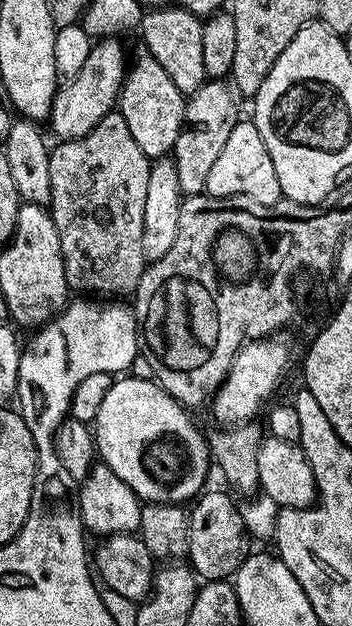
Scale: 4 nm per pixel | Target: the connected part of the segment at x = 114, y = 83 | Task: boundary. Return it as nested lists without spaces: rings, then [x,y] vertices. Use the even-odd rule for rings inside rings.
[[[117,38],[98,39],[91,54],[87,54],[87,63],[79,70],[79,75],[58,87],[47,121],[47,127],[57,135],[58,141],[78,140],[91,134],[99,121],[118,107],[127,71],[125,48],[119,41]]]

